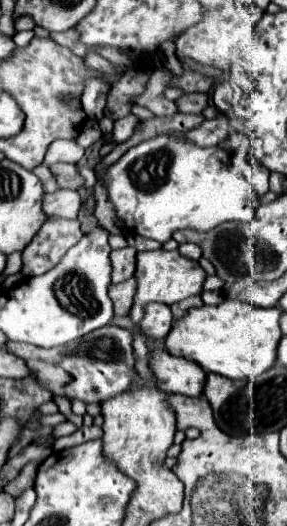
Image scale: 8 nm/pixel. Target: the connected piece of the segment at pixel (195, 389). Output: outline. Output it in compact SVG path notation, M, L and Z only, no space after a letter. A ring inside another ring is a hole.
M153 350L149 366L153 368L163 392L183 394L183 396L203 394L207 374L195 362L171 356L165 350Z

